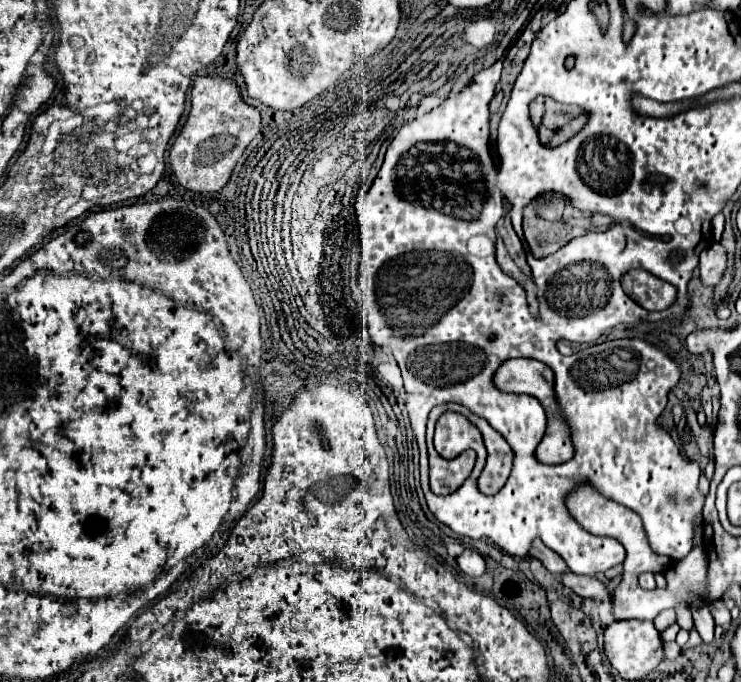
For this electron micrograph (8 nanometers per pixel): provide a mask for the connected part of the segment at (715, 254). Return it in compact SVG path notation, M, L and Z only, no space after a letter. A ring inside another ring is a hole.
M715 243L715 249L705 249L699 255L700 278L705 287L715 287L725 271L725 249Z

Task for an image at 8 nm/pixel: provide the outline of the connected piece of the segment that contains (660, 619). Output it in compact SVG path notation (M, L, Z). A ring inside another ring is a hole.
M666 609L657 615L657 619L654 619L654 625L656 629L662 633L665 627L669 627L676 622L676 613L674 609Z

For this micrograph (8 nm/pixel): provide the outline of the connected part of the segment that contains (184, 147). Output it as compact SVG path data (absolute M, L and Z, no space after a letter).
M199 75L193 85L193 107L185 127L181 129L169 153L171 169L185 189L199 193L219 191L225 187L233 167L245 147L261 129L261 113L243 101L241 89L233 79L219 75Z

